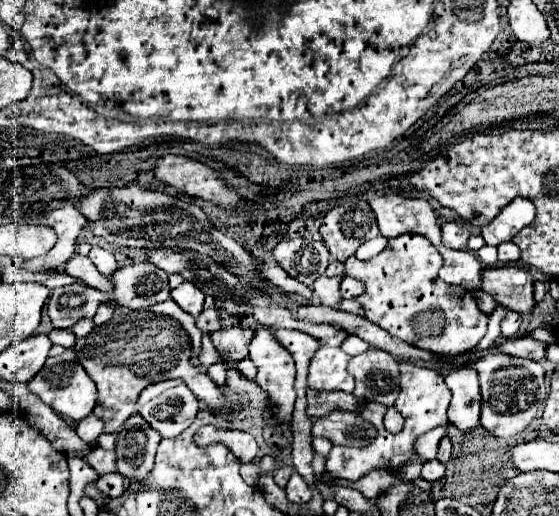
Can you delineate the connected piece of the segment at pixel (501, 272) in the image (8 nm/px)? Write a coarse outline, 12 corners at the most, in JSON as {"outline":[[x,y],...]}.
{"outline":[[516,265],[486,267],[482,291],[530,313],[534,281]]}

